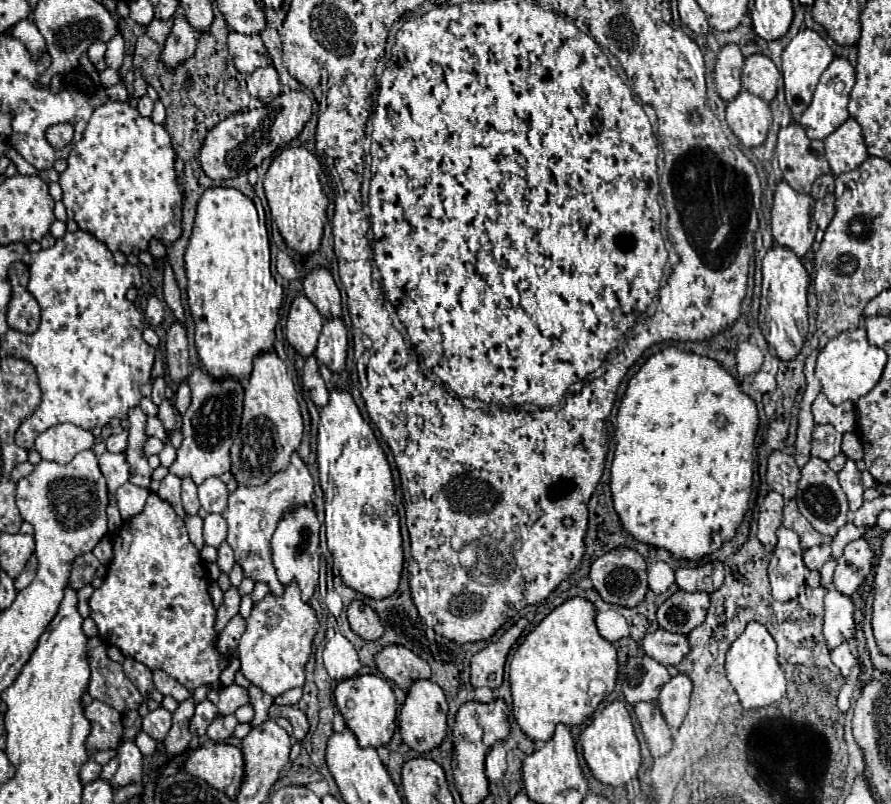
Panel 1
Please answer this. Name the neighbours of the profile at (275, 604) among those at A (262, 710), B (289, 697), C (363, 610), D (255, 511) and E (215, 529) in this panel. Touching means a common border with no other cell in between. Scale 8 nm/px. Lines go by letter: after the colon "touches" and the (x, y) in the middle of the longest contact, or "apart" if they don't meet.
A: touches (263, 690)
B: touches (286, 690)
C: apart
D: touches (278, 595)
E: apart

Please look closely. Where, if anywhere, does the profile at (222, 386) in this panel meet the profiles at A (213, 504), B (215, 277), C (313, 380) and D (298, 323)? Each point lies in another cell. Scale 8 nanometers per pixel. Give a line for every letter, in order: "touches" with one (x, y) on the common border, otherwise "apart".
A: touches (207, 479)
B: touches (222, 376)
C: apart
D: apart

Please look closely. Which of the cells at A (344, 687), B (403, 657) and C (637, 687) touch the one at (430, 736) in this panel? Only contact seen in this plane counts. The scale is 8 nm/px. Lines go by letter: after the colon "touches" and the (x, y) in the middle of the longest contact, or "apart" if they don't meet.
A: touches (397, 718)
B: touches (415, 681)
C: apart

